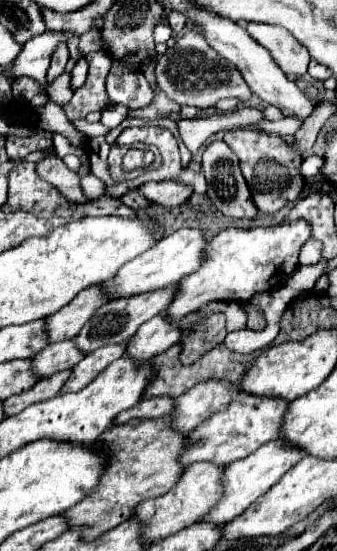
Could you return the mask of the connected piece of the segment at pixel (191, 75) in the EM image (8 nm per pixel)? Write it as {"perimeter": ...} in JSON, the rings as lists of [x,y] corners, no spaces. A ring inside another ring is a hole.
{"perimeter":[[[185,32],[177,38],[177,44],[169,48],[163,56],[159,56],[159,66],[155,68],[157,88],[163,90],[171,100],[179,104],[199,106],[203,110],[211,108],[221,98],[237,98],[239,102],[247,102],[253,92],[239,74],[239,70],[223,60],[205,40],[203,32]]]}

